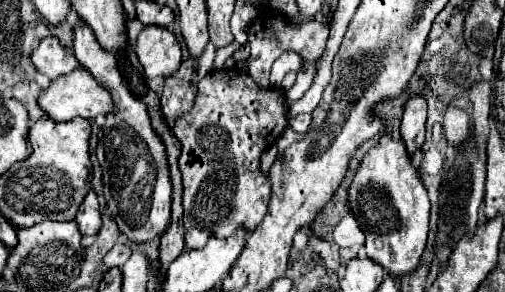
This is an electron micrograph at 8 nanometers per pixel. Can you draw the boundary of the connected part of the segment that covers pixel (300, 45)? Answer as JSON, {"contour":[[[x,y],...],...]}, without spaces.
{"contour":[[[259,16],[249,28],[247,28],[247,36],[249,36],[249,46],[251,46],[251,54],[249,54],[249,76],[261,86],[261,88],[269,88],[269,74],[271,74],[271,66],[273,62],[285,52],[285,50],[295,50],[297,54],[301,54],[303,60],[317,60],[323,50],[325,50],[325,42],[329,38],[329,24],[305,24],[305,26],[295,26],[293,22],[289,22],[287,16]]]}

